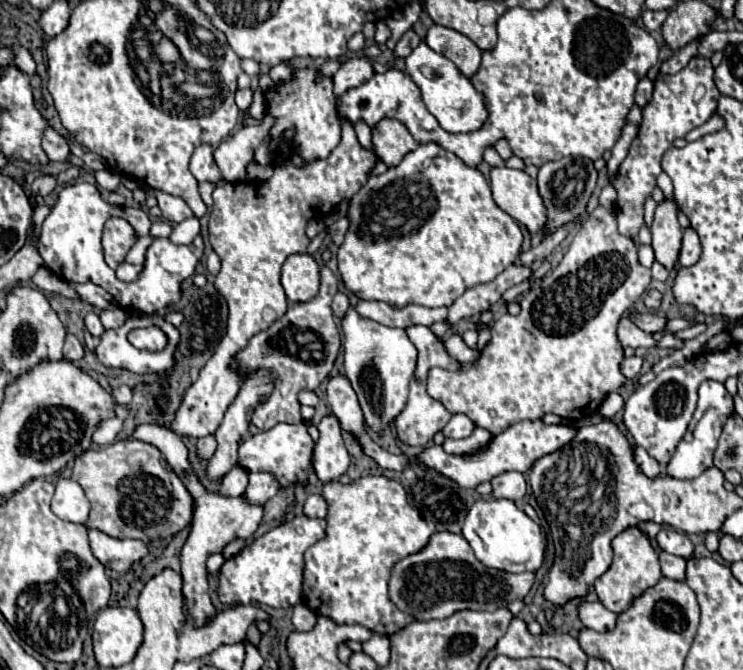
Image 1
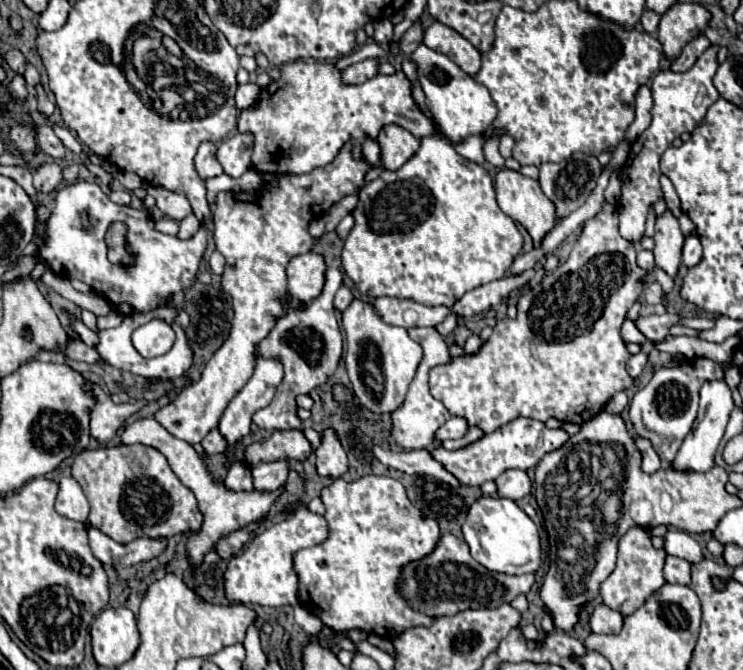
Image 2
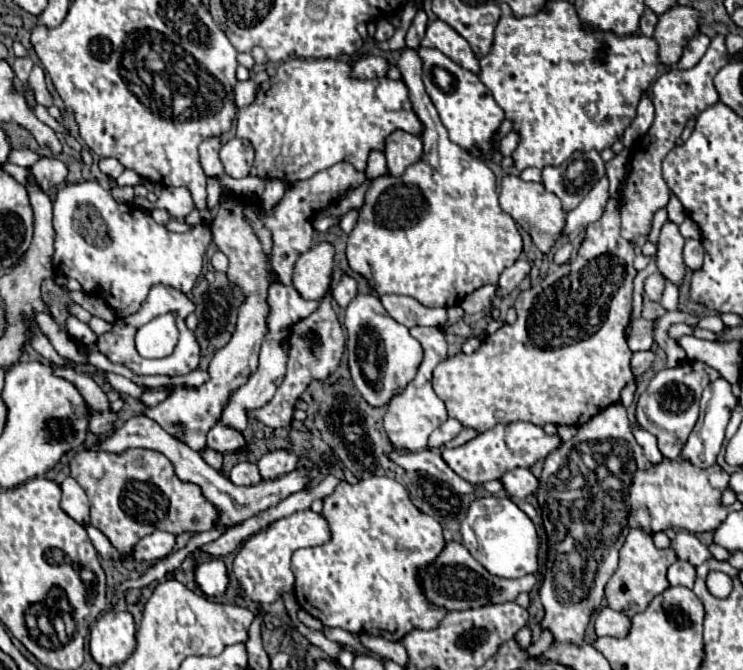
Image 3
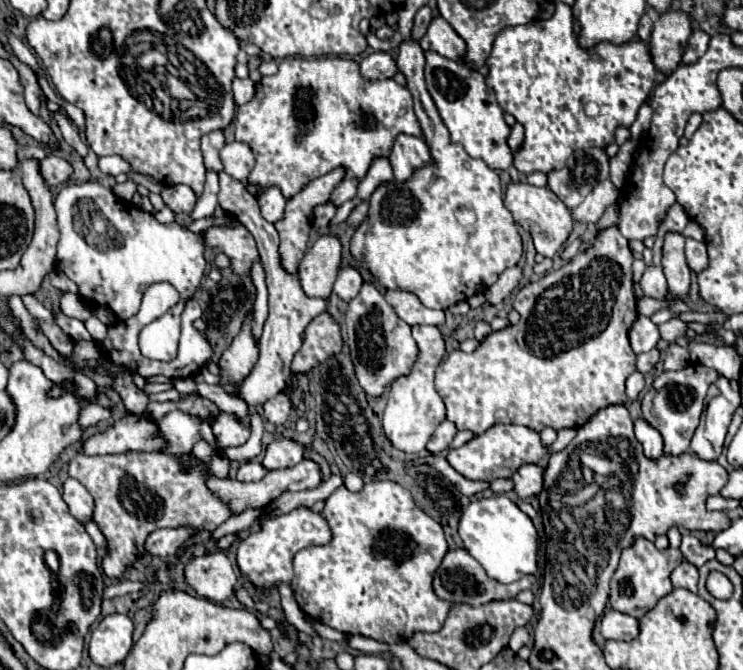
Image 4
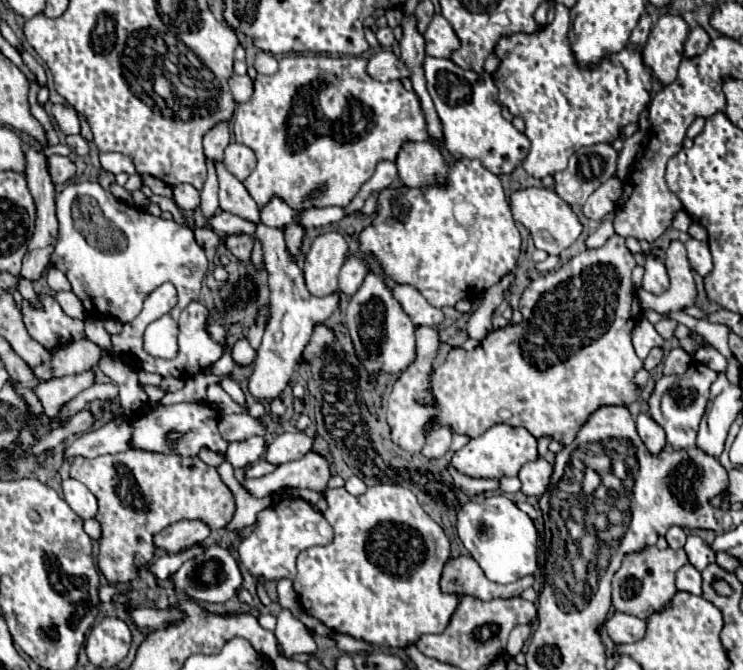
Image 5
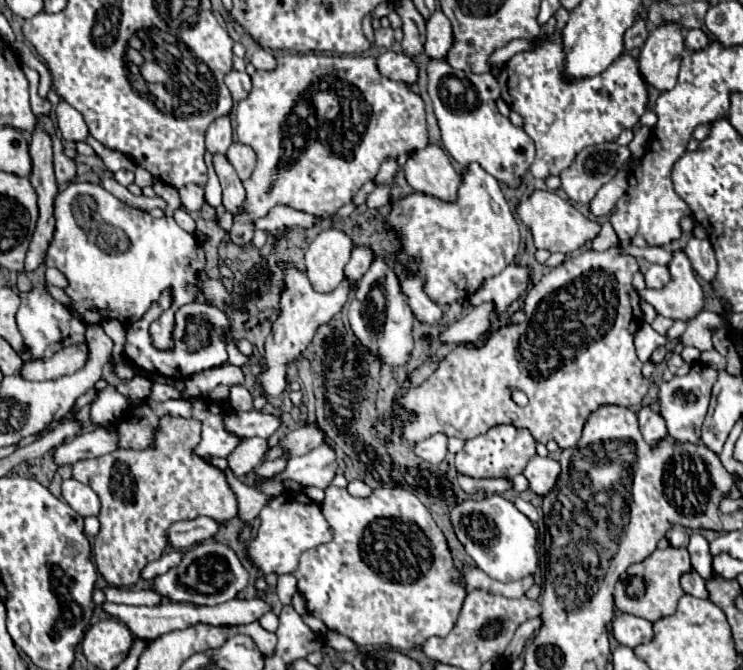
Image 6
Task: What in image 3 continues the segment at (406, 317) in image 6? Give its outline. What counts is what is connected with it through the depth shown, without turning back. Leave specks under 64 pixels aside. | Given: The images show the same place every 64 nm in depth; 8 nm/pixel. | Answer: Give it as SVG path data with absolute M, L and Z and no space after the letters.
M358 294L346 308L344 326L348 330L348 364L358 392L372 406L386 406L390 398L402 390L416 374L422 362L422 346L410 336L408 328L386 314L376 294Z

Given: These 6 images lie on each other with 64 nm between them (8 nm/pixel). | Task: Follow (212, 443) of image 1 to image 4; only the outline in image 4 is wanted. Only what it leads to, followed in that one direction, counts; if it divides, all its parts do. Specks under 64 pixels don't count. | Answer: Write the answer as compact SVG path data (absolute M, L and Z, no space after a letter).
M218 414L212 426L222 450L228 446L240 446L250 436L250 428L246 426L246 422L234 418L232 414Z

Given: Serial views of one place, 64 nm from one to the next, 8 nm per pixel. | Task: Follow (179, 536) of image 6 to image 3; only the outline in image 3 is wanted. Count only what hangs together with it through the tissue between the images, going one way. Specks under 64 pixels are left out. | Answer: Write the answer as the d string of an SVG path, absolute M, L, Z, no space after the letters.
M156 530L156 532L152 532L150 536L146 536L146 538L142 538L138 542L138 546L134 548L132 556L136 560L146 560L146 562L162 560L174 550L174 544L176 544L176 536L174 534Z

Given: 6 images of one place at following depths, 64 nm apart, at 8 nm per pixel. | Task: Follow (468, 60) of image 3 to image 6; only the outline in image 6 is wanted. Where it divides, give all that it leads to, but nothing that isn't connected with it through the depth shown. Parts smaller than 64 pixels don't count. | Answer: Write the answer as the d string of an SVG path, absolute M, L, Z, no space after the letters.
M436 10L426 22L424 52L430 58L444 58L452 46L452 26L442 10Z

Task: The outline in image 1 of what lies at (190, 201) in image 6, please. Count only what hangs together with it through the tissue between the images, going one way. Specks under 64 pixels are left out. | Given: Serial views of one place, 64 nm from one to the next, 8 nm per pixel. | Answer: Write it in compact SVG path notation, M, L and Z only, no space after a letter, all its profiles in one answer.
M154 190L154 196L156 196L156 200L158 200L158 206L160 206L160 210L162 210L162 216L164 216L168 222L178 224L178 222L182 222L184 218L194 216L192 210L190 210L190 206L188 206L182 198L172 196L172 194L166 194L166 192L162 192L162 190Z

